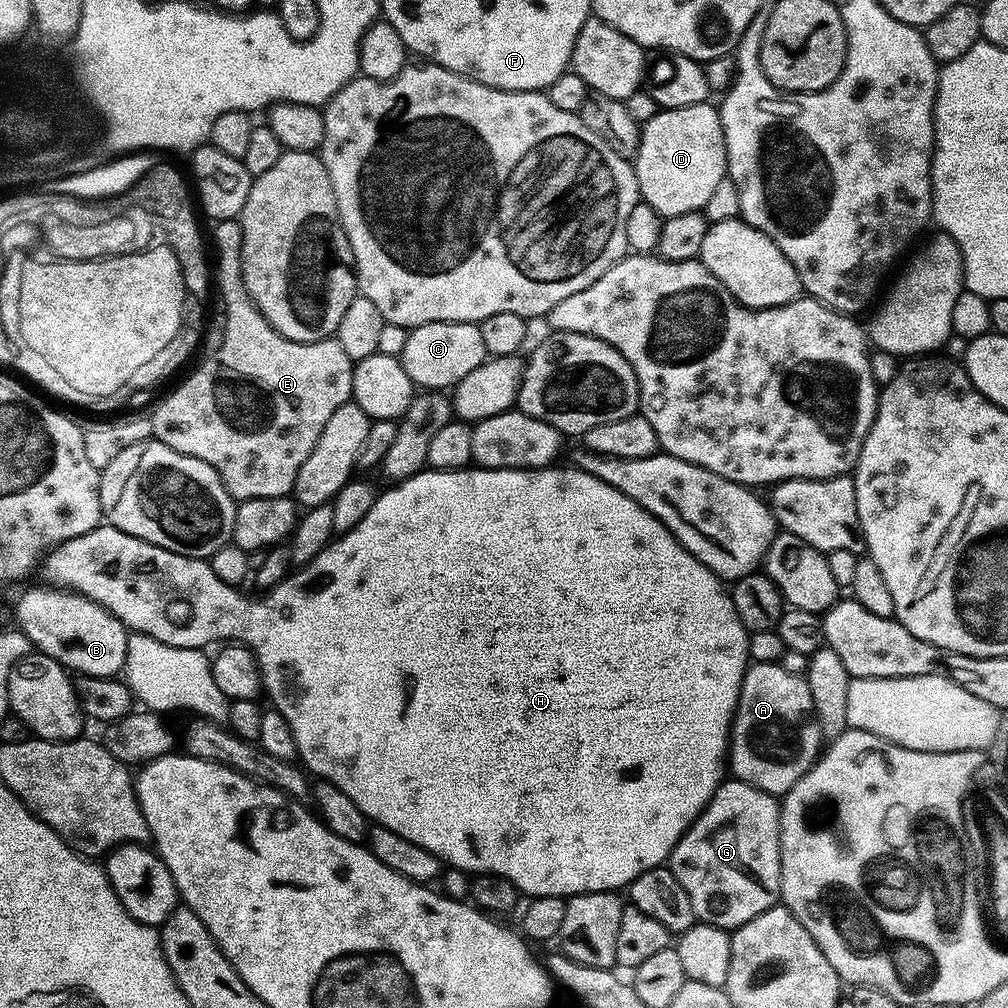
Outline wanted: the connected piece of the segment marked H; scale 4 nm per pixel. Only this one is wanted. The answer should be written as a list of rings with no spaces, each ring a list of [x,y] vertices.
[[[479,466],[459,468],[453,472],[438,472],[425,470],[419,472],[409,480],[402,480],[391,485],[389,492],[381,491],[376,497],[374,506],[370,506],[370,514],[354,526],[354,530],[343,533],[339,538],[333,539],[331,544],[319,552],[308,564],[301,564],[295,570],[289,571],[284,579],[279,580],[275,586],[267,589],[255,600],[252,596],[243,596],[241,589],[235,584],[227,584],[214,574],[211,563],[208,560],[195,560],[193,556],[183,556],[177,552],[166,550],[162,546],[154,546],[142,538],[134,538],[134,534],[126,534],[122,530],[112,527],[104,522],[100,527],[82,534],[78,538],[70,538],[52,549],[42,561],[42,572],[44,568],[43,583],[48,586],[59,586],[73,592],[80,592],[86,598],[98,602],[114,618],[124,623],[124,627],[132,632],[141,632],[147,636],[158,638],[158,642],[166,642],[166,646],[178,646],[179,648],[203,648],[207,649],[208,644],[215,640],[219,642],[239,642],[254,654],[256,664],[260,668],[260,683],[263,691],[268,692],[271,707],[277,708],[286,718],[286,723],[294,734],[296,743],[296,755],[299,763],[313,777],[320,780],[329,780],[342,794],[346,794],[362,810],[369,821],[375,822],[379,827],[386,830],[394,830],[394,834],[402,834],[402,838],[410,838],[418,846],[430,850],[445,865],[453,868],[460,868],[469,874],[489,872],[498,874],[512,883],[517,893],[534,896],[577,896],[587,892],[616,892],[627,889],[638,874],[642,874],[651,868],[659,868],[671,857],[674,846],[682,839],[685,832],[704,807],[711,802],[712,795],[722,783],[722,777],[726,772],[726,757],[728,755],[728,733],[732,727],[732,713],[736,711],[736,699],[740,697],[740,683],[744,680],[744,674],[749,667],[748,659],[748,629],[744,627],[738,614],[734,610],[729,589],[725,581],[715,576],[711,570],[700,560],[690,554],[676,540],[676,536],[662,523],[653,512],[648,512],[638,502],[631,500],[622,490],[614,490],[606,482],[594,478],[594,474],[583,472],[575,466],[569,468],[556,468],[549,466],[544,468],[510,468],[510,469],[488,469]]]

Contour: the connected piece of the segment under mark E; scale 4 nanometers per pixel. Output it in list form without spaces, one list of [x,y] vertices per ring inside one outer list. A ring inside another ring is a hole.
[[[239,219],[215,221],[214,228],[216,228],[217,256],[217,260],[216,256],[214,260],[214,284],[215,287],[216,284],[220,287],[220,296],[224,299],[222,311],[226,318],[226,330],[222,338],[222,346],[218,346],[216,352],[205,355],[203,357],[205,360],[180,385],[156,409],[151,409],[152,434],[155,439],[161,440],[166,446],[170,446],[170,450],[178,450],[178,454],[198,458],[209,464],[218,474],[218,478],[224,483],[233,500],[237,502],[250,498],[287,496],[294,486],[294,478],[298,478],[298,470],[302,470],[302,462],[306,462],[306,458],[310,458],[310,450],[314,450],[314,446],[322,434],[322,428],[326,426],[326,422],[330,422],[330,414],[334,414],[334,410],[338,410],[338,406],[352,400],[354,361],[348,357],[346,350],[342,350],[342,346],[334,338],[307,344],[306,342],[294,342],[290,338],[278,334],[278,330],[274,330],[274,326],[270,326],[270,322],[266,322],[264,315],[257,310],[256,304],[250,298],[242,280],[242,262],[240,261],[242,258],[242,230],[240,229]]]

